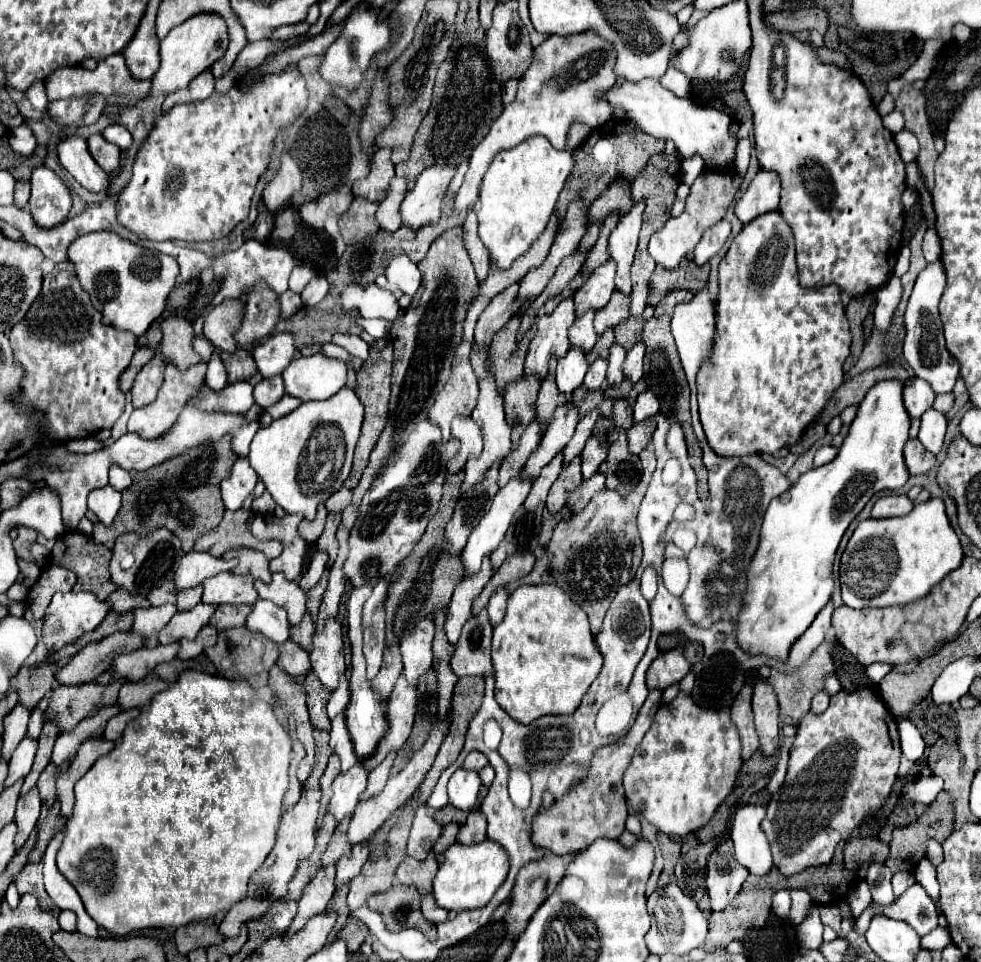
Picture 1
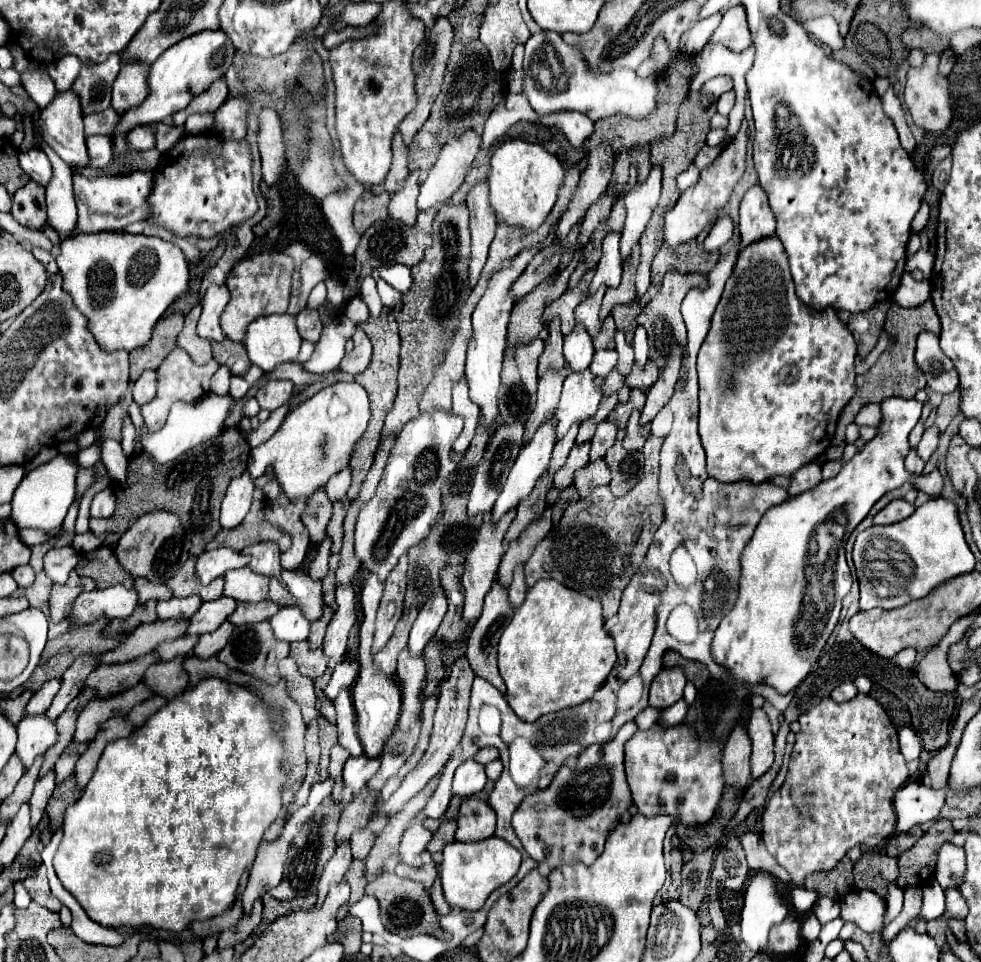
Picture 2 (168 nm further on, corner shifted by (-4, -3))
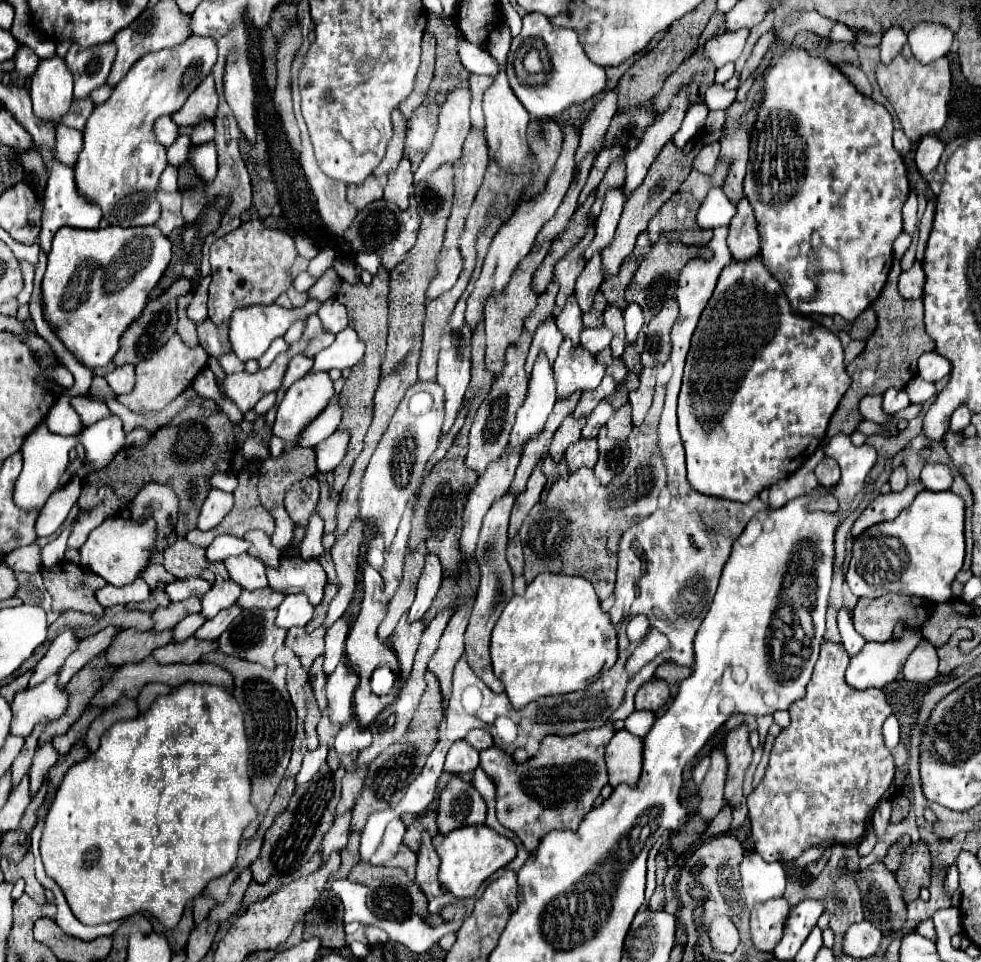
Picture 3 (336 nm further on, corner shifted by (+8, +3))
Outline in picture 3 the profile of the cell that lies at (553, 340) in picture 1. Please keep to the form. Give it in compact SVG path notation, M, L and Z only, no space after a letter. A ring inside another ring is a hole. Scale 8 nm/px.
M590 230L576 246L572 246L572 250L556 264L554 278L560 282L560 292L558 292L558 298L556 298L556 306L558 306L558 308L562 308L562 306L566 304L566 298L574 292L576 280L578 280L580 272L582 272L584 266L586 266L584 248L588 246L590 240L592 240L592 230Z

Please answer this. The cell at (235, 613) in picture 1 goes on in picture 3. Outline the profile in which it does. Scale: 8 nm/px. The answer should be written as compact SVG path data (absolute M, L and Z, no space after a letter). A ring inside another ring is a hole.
M262 588L262 590L254 590L254 592L242 592L242 596L238 598L238 606L242 606L244 610L248 608L278 608L280 602L284 600L282 592L272 592L270 588Z

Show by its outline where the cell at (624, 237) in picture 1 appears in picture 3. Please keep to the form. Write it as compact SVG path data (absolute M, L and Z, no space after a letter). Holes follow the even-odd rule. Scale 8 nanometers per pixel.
M680 88L680 92L672 98L668 110L664 110L664 114L656 116L656 120L648 124L638 146L626 152L626 172L628 172L624 182L626 196L630 196L632 190L642 184L644 176L648 174L648 168L652 166L664 144L670 142L672 136L678 132L680 122L688 110L688 104L690 104L688 90Z

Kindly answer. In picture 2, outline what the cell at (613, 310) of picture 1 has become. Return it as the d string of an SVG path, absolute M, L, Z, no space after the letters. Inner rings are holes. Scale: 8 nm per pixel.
M632 256L632 260L628 260L628 264L624 264L624 274L622 274L620 286L606 290L604 300L602 300L602 310L600 310L600 322L604 322L610 316L614 306L628 306L634 302L634 298L636 298L636 286L634 286L636 266L638 266L638 256Z

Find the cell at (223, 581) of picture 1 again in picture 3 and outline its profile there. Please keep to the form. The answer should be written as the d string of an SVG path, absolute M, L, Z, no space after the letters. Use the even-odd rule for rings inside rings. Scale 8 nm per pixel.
M244 552L240 556L226 558L224 564L230 572L230 578L234 582L238 582L244 590L258 590L258 588L268 586L266 566L264 566L264 562L260 562L260 558Z

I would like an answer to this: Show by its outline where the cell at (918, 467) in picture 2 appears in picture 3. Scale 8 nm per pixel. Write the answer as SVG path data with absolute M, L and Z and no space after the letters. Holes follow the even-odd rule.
M898 466L892 476L890 476L890 486L892 486L892 492L902 492L906 488L906 468L904 466Z

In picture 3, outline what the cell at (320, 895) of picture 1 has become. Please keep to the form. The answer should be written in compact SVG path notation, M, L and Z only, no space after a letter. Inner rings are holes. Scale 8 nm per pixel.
M348 810L342 816L336 816L332 828L326 832L324 840L322 840L322 858L326 860L328 854L332 854L332 850L342 850L348 842L348 834L350 834L350 816L352 812Z

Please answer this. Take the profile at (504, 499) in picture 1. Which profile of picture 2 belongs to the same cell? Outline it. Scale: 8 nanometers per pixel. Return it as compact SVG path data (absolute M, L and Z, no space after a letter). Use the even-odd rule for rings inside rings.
M548 418L540 430L534 434L534 438L520 450L508 480L492 508L492 522L498 522L504 514L508 514L512 508L516 508L530 492L534 490L538 478L548 470L550 454L556 444L552 436L552 418Z

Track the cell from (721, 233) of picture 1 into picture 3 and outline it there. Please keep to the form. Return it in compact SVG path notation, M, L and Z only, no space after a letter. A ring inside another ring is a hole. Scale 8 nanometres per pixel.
M710 188L698 208L696 220L700 228L716 228L716 226L728 226L734 214L736 206L726 198L722 188Z

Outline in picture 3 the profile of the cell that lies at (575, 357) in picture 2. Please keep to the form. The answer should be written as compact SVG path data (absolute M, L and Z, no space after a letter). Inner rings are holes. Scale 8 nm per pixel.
M572 294L566 300L566 306L560 310L560 314L556 316L556 324L560 326L560 332L564 336L570 336L572 342L580 342L580 332L582 332L582 310L576 302L576 296Z

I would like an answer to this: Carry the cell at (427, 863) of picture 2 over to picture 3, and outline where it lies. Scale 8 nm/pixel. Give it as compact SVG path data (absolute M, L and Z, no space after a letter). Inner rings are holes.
M402 844L400 850L398 850L398 854L394 858L390 858L386 862L386 866L400 866L400 868L406 870L408 878L414 878L416 876L416 854L408 846Z

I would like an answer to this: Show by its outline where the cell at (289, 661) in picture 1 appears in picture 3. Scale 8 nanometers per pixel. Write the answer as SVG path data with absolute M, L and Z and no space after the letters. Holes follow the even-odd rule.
M324 626L316 628L314 632L306 632L304 628L290 628L286 636L286 646L296 652L302 662L302 668L308 672L312 662L324 652Z

